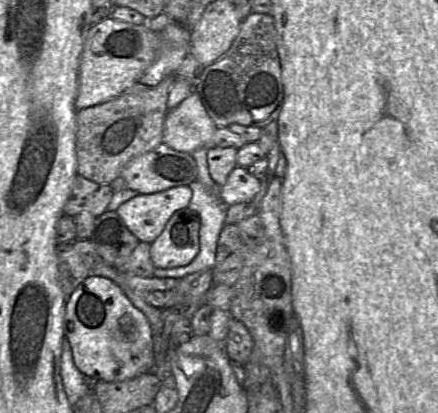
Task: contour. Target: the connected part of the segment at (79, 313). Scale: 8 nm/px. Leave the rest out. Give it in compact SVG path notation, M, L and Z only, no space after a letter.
M89 275L67 298L64 334L77 369L90 381L118 382L150 373L155 365L152 328L113 280Z

